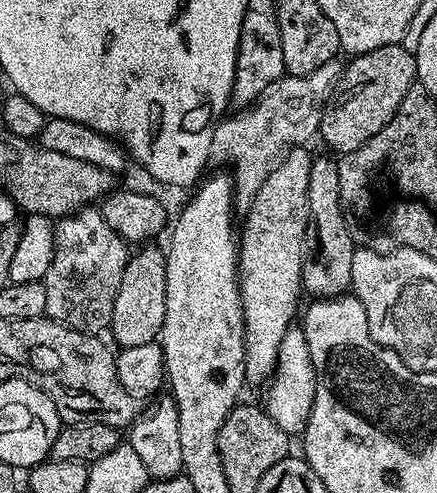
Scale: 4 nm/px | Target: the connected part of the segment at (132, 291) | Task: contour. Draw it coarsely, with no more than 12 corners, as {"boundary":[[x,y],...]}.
{"boundary":[[164,251],[130,255],[108,331],[118,349],[160,337]]}

